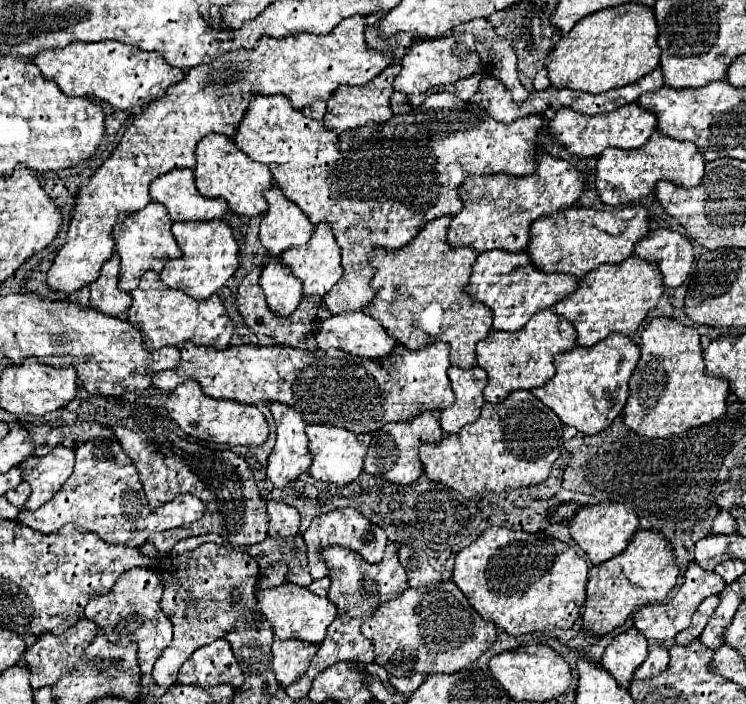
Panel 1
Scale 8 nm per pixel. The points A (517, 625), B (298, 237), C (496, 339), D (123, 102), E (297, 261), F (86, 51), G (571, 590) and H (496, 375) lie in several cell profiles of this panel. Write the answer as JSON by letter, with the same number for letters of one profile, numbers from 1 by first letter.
{"A":1,"B":2,"C":3,"D":4,"E":5,"F":4,"G":1,"H":3}

